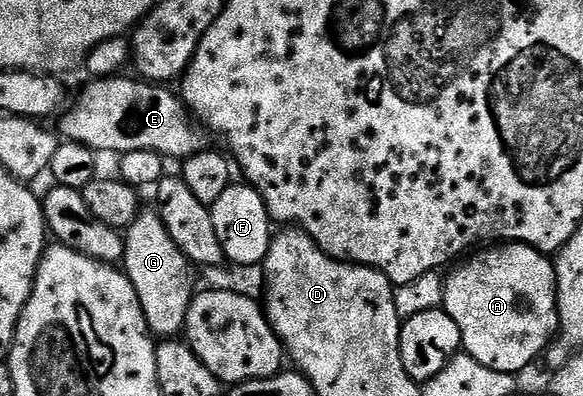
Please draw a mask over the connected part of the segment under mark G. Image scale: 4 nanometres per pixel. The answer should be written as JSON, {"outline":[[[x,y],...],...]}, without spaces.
{"outline":[[[145,209],[124,232],[125,258],[123,270],[139,293],[139,305],[145,314],[150,332],[157,337],[173,337],[185,326],[187,309],[195,294],[191,264],[171,241],[171,233],[163,225],[156,210]]]}

